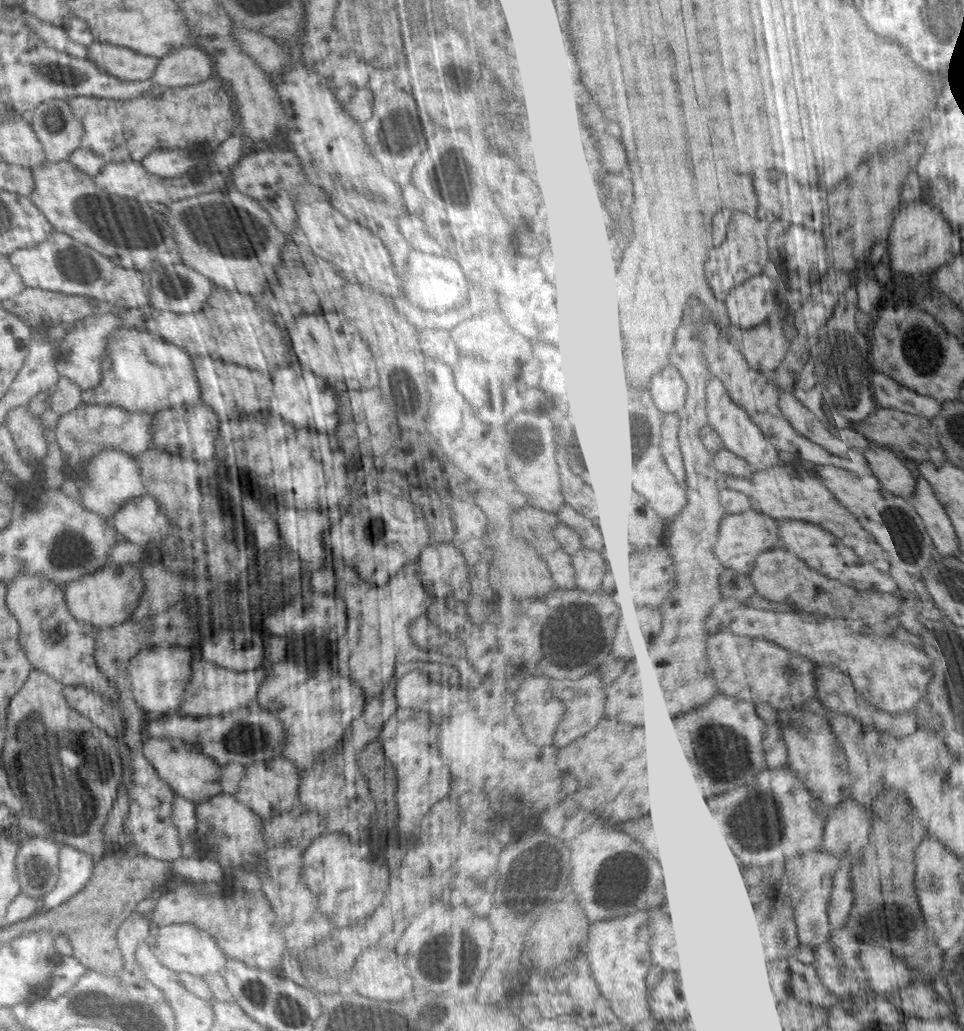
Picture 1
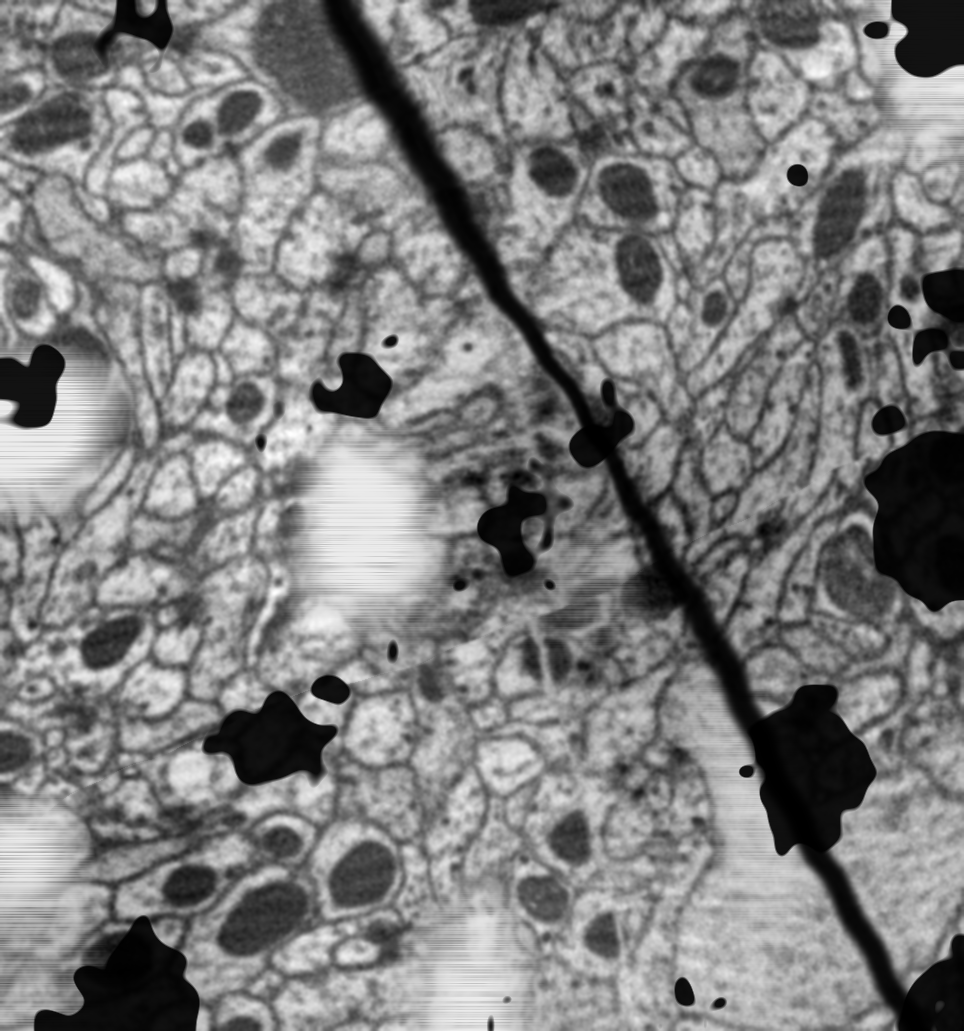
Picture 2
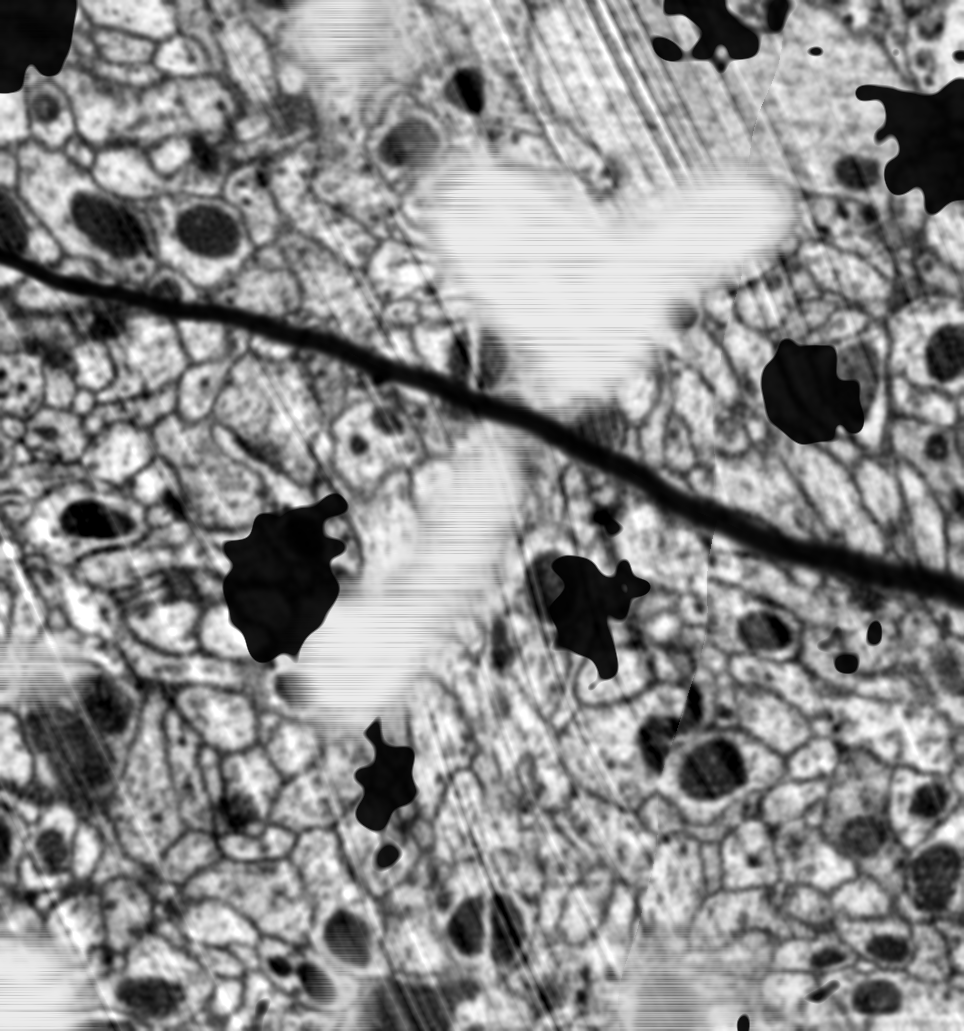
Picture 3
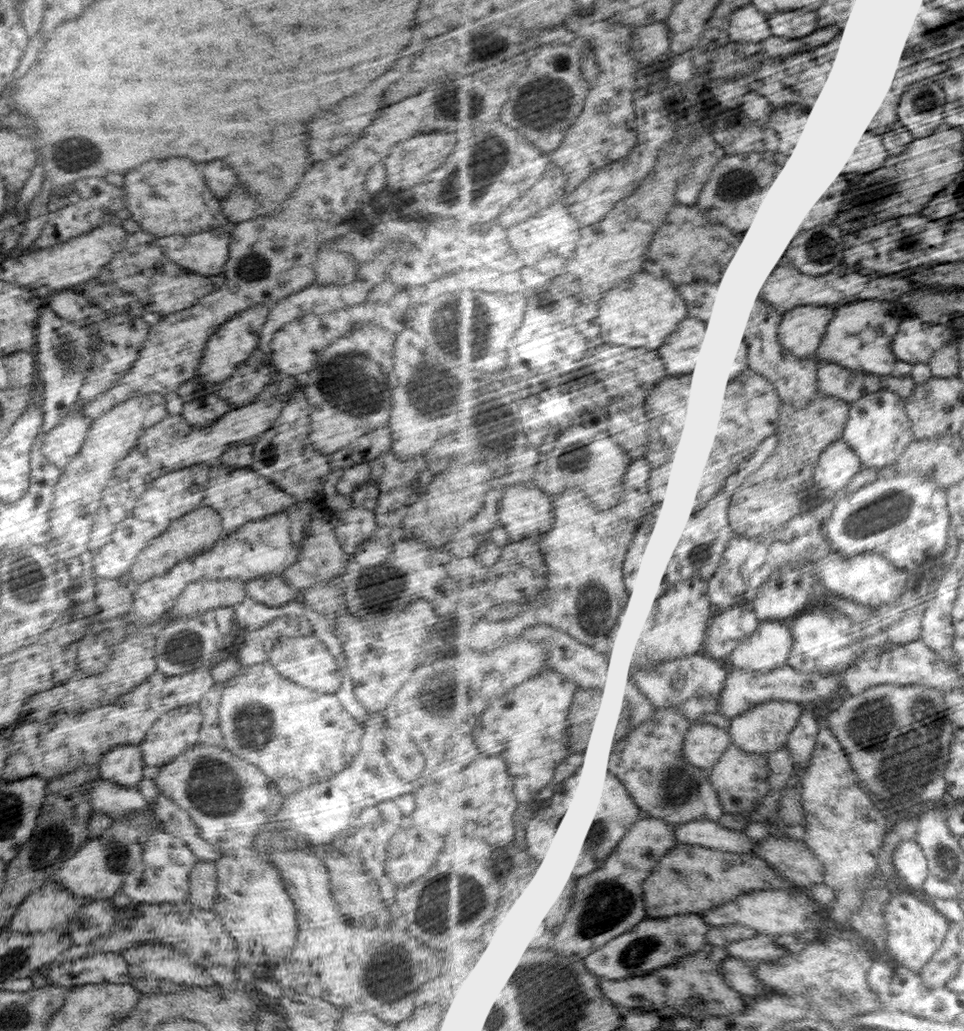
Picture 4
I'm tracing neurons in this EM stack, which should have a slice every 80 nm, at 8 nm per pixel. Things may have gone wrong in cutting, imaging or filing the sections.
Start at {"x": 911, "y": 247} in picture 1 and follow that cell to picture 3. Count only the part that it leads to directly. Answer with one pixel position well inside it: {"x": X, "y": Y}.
{"x": 957, "y": 234}

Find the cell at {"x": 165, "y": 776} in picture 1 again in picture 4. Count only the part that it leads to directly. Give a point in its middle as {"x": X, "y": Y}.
{"x": 762, "y": 729}

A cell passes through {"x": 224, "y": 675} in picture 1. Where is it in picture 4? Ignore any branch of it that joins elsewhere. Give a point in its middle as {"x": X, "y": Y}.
{"x": 771, "y": 645}

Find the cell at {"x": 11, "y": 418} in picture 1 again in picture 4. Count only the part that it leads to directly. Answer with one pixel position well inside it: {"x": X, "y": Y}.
{"x": 942, "y": 406}

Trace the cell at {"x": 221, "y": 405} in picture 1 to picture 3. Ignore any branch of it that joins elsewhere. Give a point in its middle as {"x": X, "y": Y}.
{"x": 204, "y": 338}

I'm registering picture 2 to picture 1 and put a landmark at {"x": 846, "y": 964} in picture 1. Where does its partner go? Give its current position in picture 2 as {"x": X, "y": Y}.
{"x": 652, "y": 47}

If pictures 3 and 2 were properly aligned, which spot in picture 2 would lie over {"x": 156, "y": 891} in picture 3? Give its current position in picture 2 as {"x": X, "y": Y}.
{"x": 101, "y": 230}

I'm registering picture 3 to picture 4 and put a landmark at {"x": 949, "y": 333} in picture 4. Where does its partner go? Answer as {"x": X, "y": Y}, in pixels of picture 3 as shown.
{"x": 56, "y": 362}

